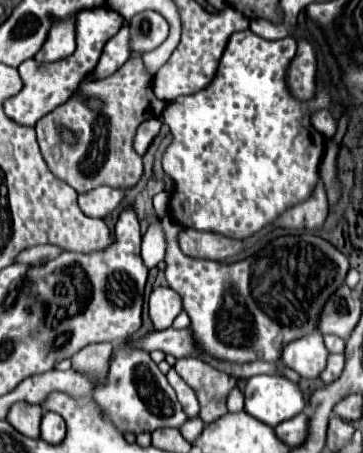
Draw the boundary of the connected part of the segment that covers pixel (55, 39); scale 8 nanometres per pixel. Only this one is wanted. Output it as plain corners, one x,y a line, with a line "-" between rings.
74,16
70,20
60,20
52,26
48,40
44,42
42,50
38,52
38,56
34,56
34,60
38,64
54,64
58,60
68,58
74,48
76,48
76,34
74,34

